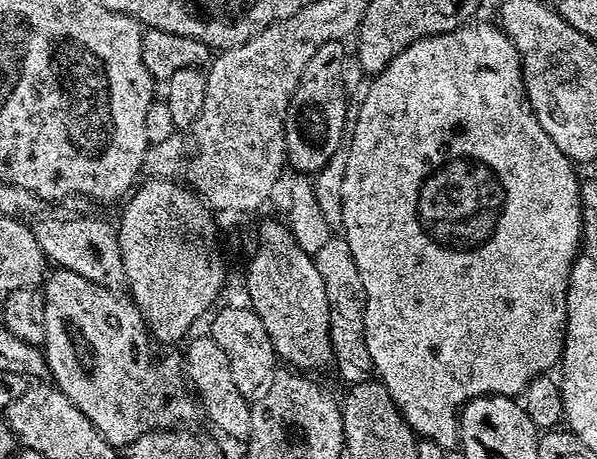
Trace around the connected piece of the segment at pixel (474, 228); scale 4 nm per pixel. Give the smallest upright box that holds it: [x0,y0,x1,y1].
[341,22,581,427]

